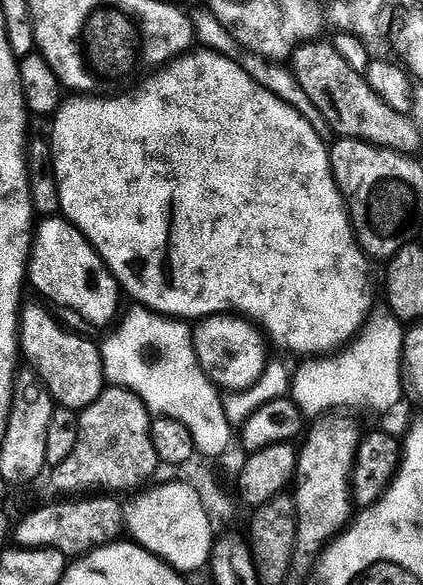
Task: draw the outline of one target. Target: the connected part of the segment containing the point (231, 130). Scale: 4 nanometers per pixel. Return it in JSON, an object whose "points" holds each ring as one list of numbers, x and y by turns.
{"points":[[195,48,168,62,166,66,154,71,150,76,144,77,142,79,144,82,132,94,119,92,114,96,68,97,63,105,59,107,58,112,53,115,52,122,55,123,51,126,51,136,49,136,51,156,54,162,55,183,59,189,60,211,62,217,74,224,87,237,93,249,103,257,103,262,110,268,111,275,119,281,122,293,126,297,128,294,129,297,136,298,139,301,136,303,140,307,153,310,156,314,166,314,169,318,178,318,180,320,202,320,211,318,215,314,234,312,236,315,242,316,262,327,266,337,274,345,276,342,279,346,288,346,295,354,307,354,303,356,327,356,350,343,362,329,364,322,369,316,369,311,372,309,372,307,370,308,371,298,367,295,367,265,369,265,369,259,363,253,363,250,360,249,359,242,355,239,355,232,351,228,351,218,347,215,347,207,343,205,343,198,339,195,339,189,331,171,331,151,328,143,323,143,322,137,324,135,320,131,315,130,313,124,309,124,309,120,302,118,289,104,285,104,280,98,273,96,273,92,265,89,251,75,250,69,246,65,244,67,238,66,233,59,234,57,220,54,214,50]]}

